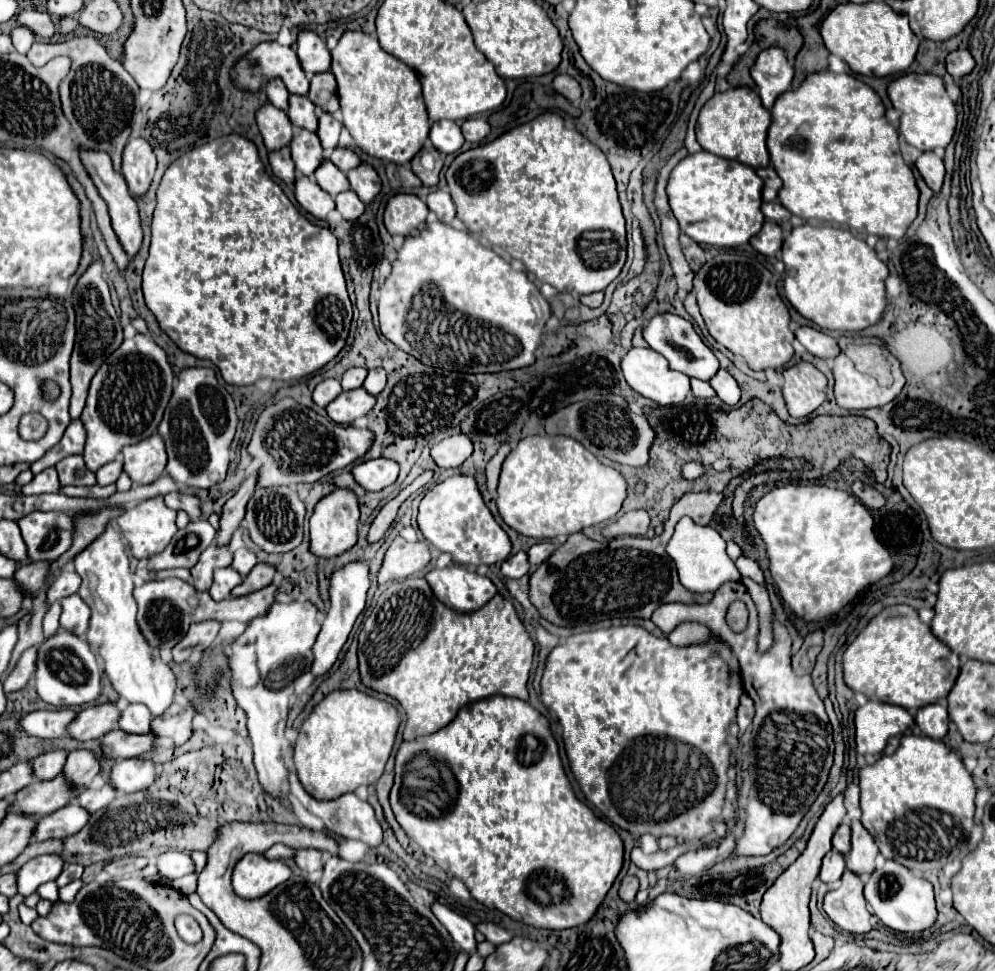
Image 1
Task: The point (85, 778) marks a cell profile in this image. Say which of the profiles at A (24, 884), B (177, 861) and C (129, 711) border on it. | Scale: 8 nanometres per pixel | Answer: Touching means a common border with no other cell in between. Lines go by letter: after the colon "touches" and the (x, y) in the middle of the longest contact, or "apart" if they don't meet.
A: apart
B: apart
C: apart

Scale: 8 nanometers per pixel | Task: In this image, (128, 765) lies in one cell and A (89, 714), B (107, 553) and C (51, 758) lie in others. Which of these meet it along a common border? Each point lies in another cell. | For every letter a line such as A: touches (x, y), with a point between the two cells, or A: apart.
A: apart
B: apart
C: apart

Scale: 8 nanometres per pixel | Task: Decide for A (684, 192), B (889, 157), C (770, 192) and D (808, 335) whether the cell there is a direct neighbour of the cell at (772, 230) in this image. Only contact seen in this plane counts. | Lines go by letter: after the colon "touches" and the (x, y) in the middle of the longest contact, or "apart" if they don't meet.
A: touches (755, 234)
B: touches (780, 228)
C: apart
D: apart

